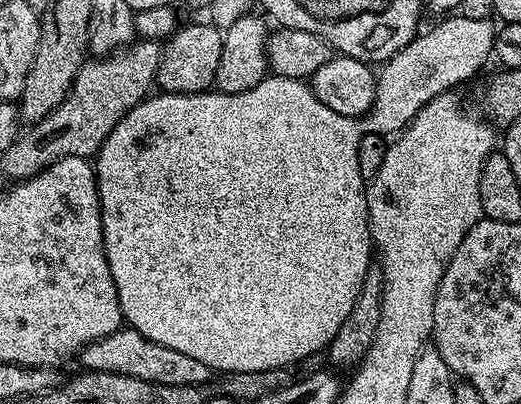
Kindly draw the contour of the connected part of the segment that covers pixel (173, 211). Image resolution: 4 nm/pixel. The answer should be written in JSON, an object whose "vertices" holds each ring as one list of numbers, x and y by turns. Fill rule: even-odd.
{"vertices":[[454,16,437,22,432,29,424,28,378,70,373,107,364,117,355,117,355,123,351,123,351,118,347,121,347,125,355,125,355,141,331,141,329,107,325,107,325,103,317,99,306,80,297,77,268,75,261,83,257,83,257,87,249,87,249,91,240,93,159,91,144,97,141,104,129,110,117,123,117,127,109,131,105,143,99,148,93,161,95,182,99,188,105,255,109,259,109,271,113,271,113,283,117,283,117,299,121,303,124,322,145,335,145,339,153,339,153,343,161,343,161,347,173,347,173,351,181,351,193,359,198,359,220,374,269,371,273,367,285,367,289,363,304,361,314,353,323,353,330,345,333,335,337,335,341,323,345,323,349,311,353,311,353,303,357,303,357,295,361,295,365,275,372,268,371,220,367,214,365,180,358,167,357,137,364,137,367,133,402,133,419,114,421,107,437,99,437,95,450,93,459,87,455,85,465,84,470,77,478,75,479,68,487,60,492,60,495,52,496,22,491,19]]}

